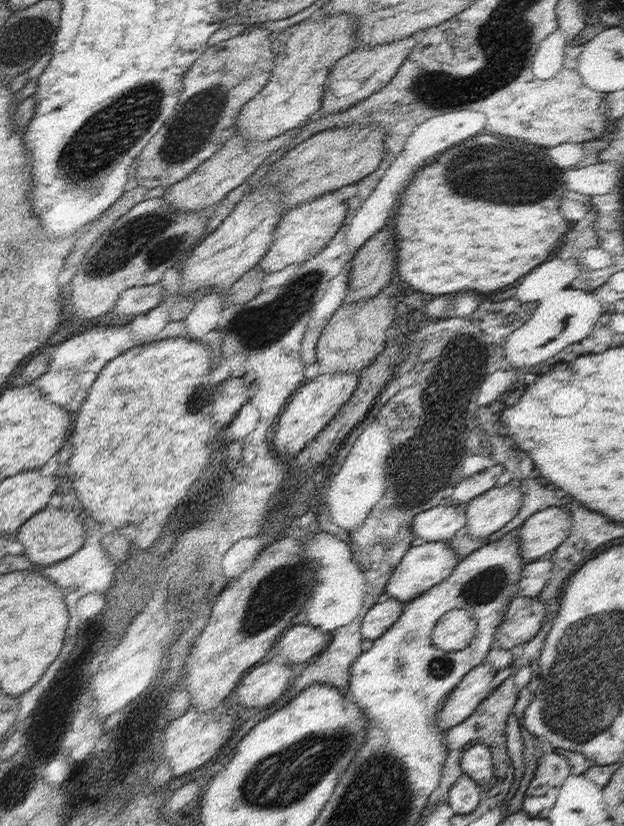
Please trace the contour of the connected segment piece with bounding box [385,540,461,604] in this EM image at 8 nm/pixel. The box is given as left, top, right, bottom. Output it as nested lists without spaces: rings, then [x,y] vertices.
[[[437,540],[419,546],[411,546],[392,571],[385,592],[391,594],[392,598],[398,599],[403,604],[410,602],[442,580],[447,579],[460,561],[457,552],[453,549],[453,546],[450,546],[449,541]]]

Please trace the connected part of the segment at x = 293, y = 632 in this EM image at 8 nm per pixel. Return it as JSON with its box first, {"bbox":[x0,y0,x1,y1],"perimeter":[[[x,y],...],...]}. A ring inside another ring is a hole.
{"bbox":[276,625,332,664],"perimeter":[[[294,625],[288,628],[276,642],[277,655],[287,659],[289,664],[302,664],[308,658],[321,654],[332,638],[331,632],[324,632],[312,625]]]}

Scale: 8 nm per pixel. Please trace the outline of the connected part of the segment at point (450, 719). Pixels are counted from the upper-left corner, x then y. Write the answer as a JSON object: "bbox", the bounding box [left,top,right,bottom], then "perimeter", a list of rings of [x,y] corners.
{"bbox":[437,658,495,732],"perimeter":[[[485,658],[463,676],[447,696],[445,705],[437,712],[438,726],[442,732],[464,722],[487,698],[487,692],[495,674],[493,666],[490,666]]]}

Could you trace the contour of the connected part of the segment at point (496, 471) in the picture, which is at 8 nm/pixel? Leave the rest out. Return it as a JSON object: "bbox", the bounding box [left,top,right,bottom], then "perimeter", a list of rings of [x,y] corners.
{"bbox":[450,461,504,504],"perimeter":[[[498,461],[498,464],[486,471],[478,472],[474,476],[465,477],[454,488],[454,494],[452,494],[450,502],[455,504],[460,502],[462,504],[469,503],[473,498],[484,494],[484,492],[494,487],[496,481],[504,472],[503,462]]]}

